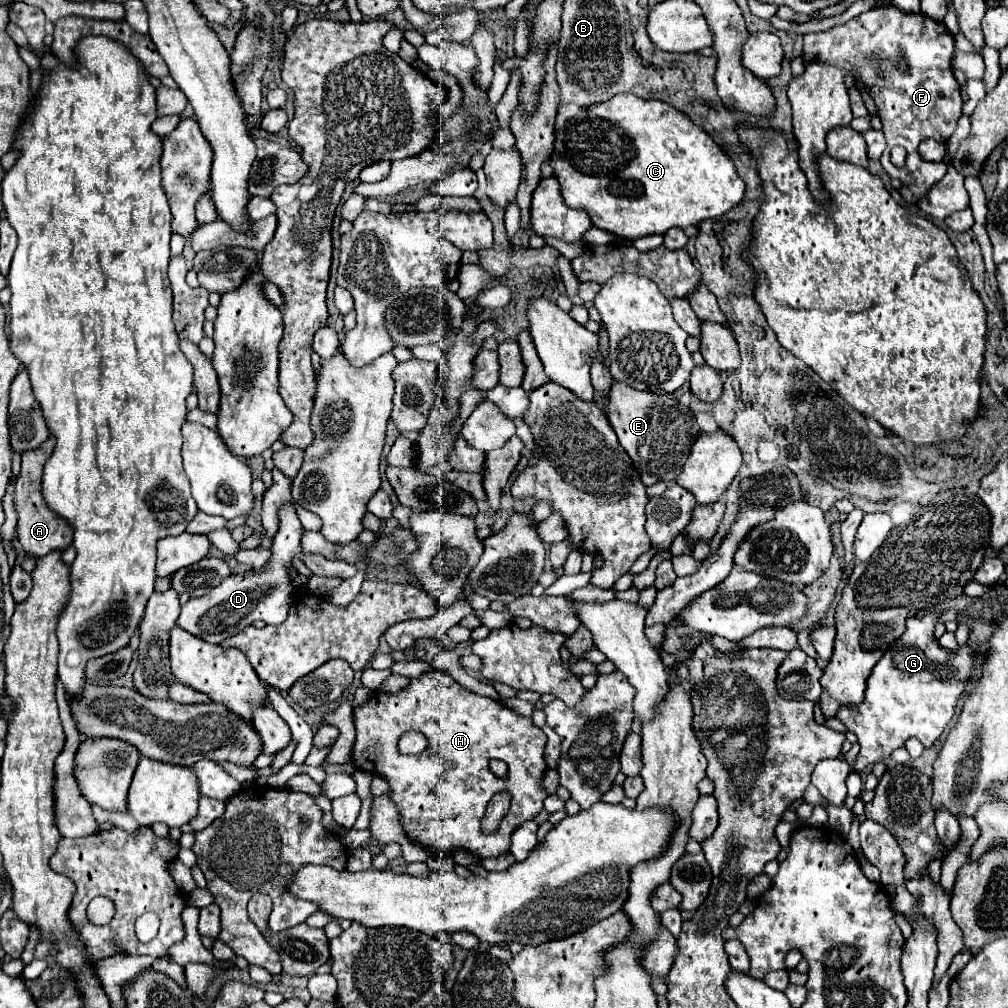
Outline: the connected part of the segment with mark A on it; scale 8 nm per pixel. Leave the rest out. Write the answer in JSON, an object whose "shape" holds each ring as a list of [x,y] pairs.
{"shape":[[[47,438],[47,442],[43,442],[39,448],[23,452],[21,474],[15,480],[15,484],[13,484],[13,488],[15,488],[13,502],[15,502],[15,514],[17,514],[17,538],[19,538],[19,544],[23,546],[23,550],[29,556],[33,556],[33,558],[47,556],[53,550],[59,550],[59,552],[61,550],[67,550],[71,546],[71,542],[73,542],[73,530],[65,522],[61,522],[61,518],[57,518],[47,508],[47,504],[43,502],[43,496],[41,496],[43,464],[51,456],[53,446],[55,446],[55,440],[53,438]]]}

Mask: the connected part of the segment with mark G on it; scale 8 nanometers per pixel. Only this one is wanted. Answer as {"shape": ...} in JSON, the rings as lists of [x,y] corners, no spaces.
{"shape":[[[937,614],[909,618],[905,634],[891,644],[891,650],[887,650],[875,664],[875,670],[871,670],[863,702],[859,702],[855,710],[851,710],[851,706],[841,706],[839,714],[835,714],[847,730],[855,732],[861,744],[861,752],[853,766],[857,772],[867,764],[887,758],[911,736],[919,738],[925,748],[931,748],[953,718],[955,706],[971,676],[973,650],[969,646],[961,646],[955,652],[941,648],[933,636],[935,620]]]}

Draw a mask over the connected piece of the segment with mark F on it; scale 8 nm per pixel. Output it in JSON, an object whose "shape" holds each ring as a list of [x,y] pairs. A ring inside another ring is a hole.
{"shape":[[[893,6],[871,8],[869,12],[863,12],[827,32],[803,36],[805,62],[829,62],[845,70],[849,76],[857,74],[871,90],[887,140],[881,164],[889,176],[901,180],[901,188],[897,192],[907,204],[913,206],[917,206],[917,202],[927,196],[927,190],[931,190],[931,186],[935,186],[935,182],[939,182],[947,172],[947,164],[923,160],[917,146],[925,138],[947,142],[961,116],[963,100],[959,94],[959,84],[953,76],[953,52],[953,34],[941,22],[931,20],[925,14],[905,14]],[[899,50],[905,54],[911,68],[909,72],[899,72],[895,68]],[[893,146],[903,146],[907,150],[907,162],[903,168],[895,168],[889,162],[889,150]]]}

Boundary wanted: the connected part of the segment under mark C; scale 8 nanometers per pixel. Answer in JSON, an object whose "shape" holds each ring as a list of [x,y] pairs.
{"shape":[[[615,94],[613,98],[601,102],[601,104],[595,104],[595,106],[589,106],[585,110],[585,118],[579,118],[579,120],[573,120],[573,122],[567,122],[565,128],[561,128],[557,134],[555,134],[555,150],[553,150],[553,156],[551,156],[551,168],[553,168],[553,174],[555,178],[559,180],[561,184],[561,196],[563,196],[563,202],[569,206],[569,208],[575,208],[575,210],[583,210],[589,214],[593,226],[597,228],[603,228],[619,238],[627,238],[627,240],[637,240],[637,238],[643,238],[643,236],[651,236],[651,234],[665,234],[669,228],[673,226],[679,226],[679,228],[685,228],[685,226],[697,226],[701,220],[707,220],[707,218],[717,218],[721,214],[725,214],[731,206],[735,206],[737,202],[741,202],[743,198],[743,192],[745,192],[745,184],[743,180],[739,178],[731,158],[723,152],[723,148],[719,148],[713,138],[709,134],[705,134],[699,126],[695,126],[683,112],[675,110],[673,106],[669,104],[663,104],[659,100],[643,100],[643,98],[637,98],[633,94]]]}

